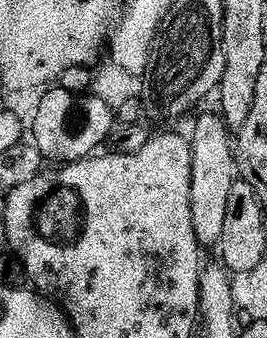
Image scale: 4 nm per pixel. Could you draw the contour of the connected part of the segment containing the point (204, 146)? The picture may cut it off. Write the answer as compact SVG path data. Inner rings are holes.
M207 113L195 125L195 134L190 134L191 142L191 214L193 215L193 231L197 235L200 246L218 246L221 235L225 231L225 211L229 207L229 195L237 180L235 167L235 151L233 137L229 134L229 126L222 116Z

